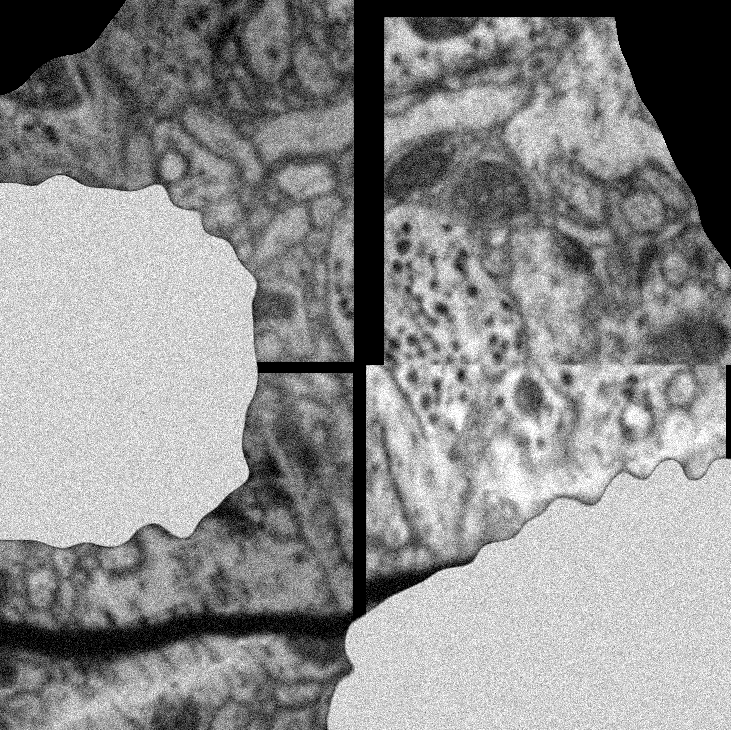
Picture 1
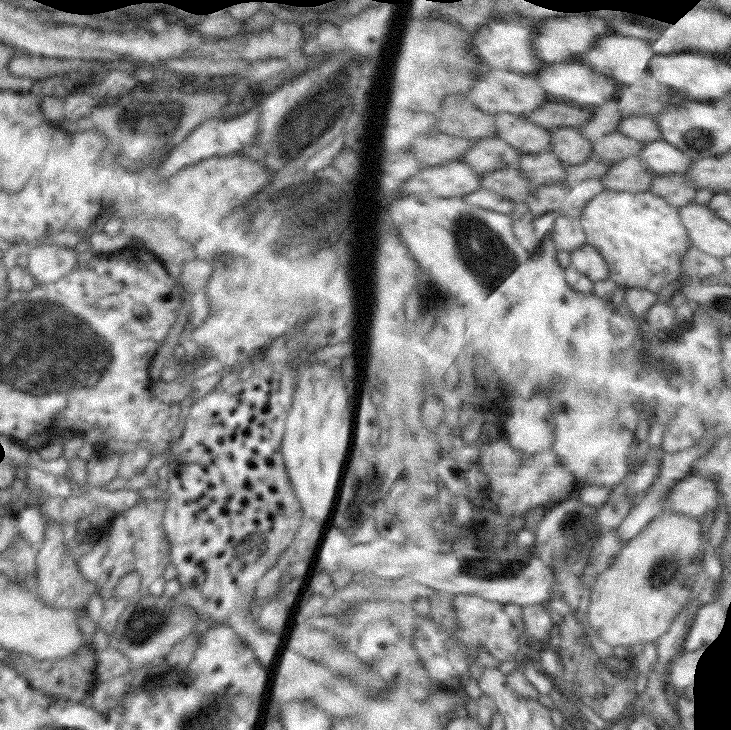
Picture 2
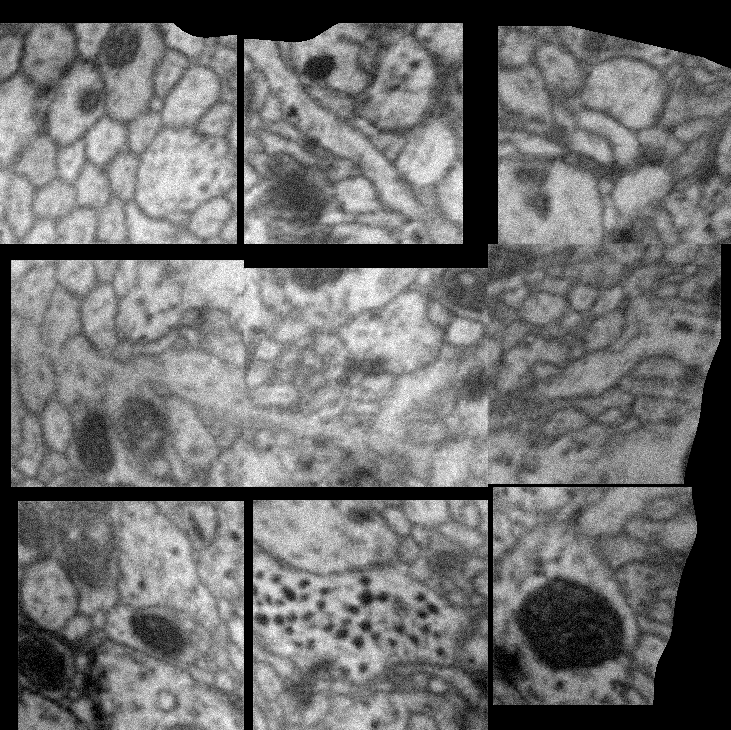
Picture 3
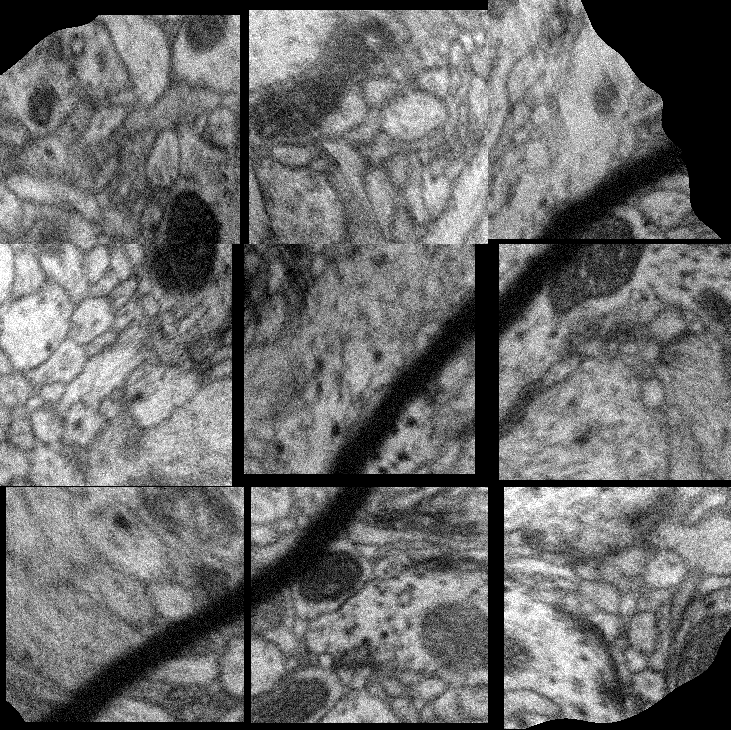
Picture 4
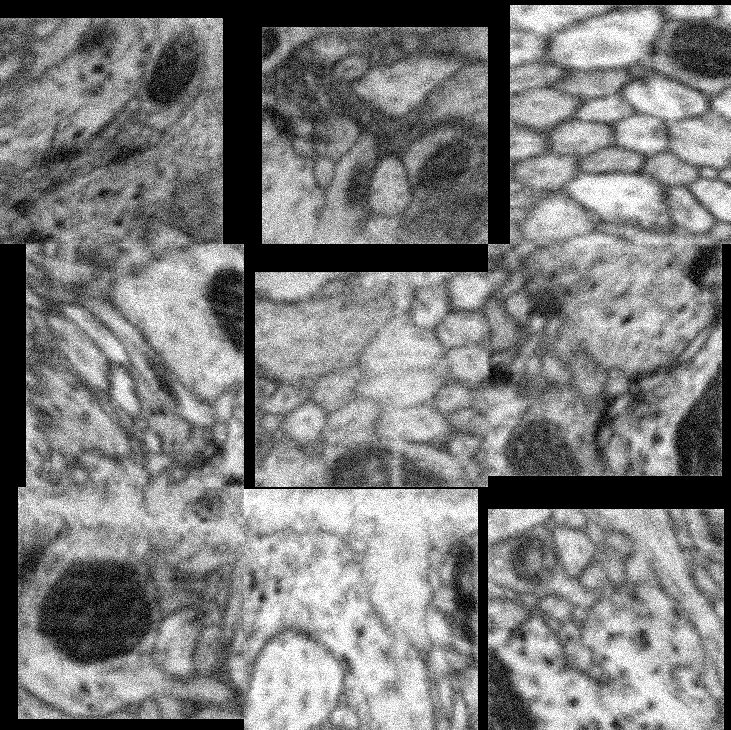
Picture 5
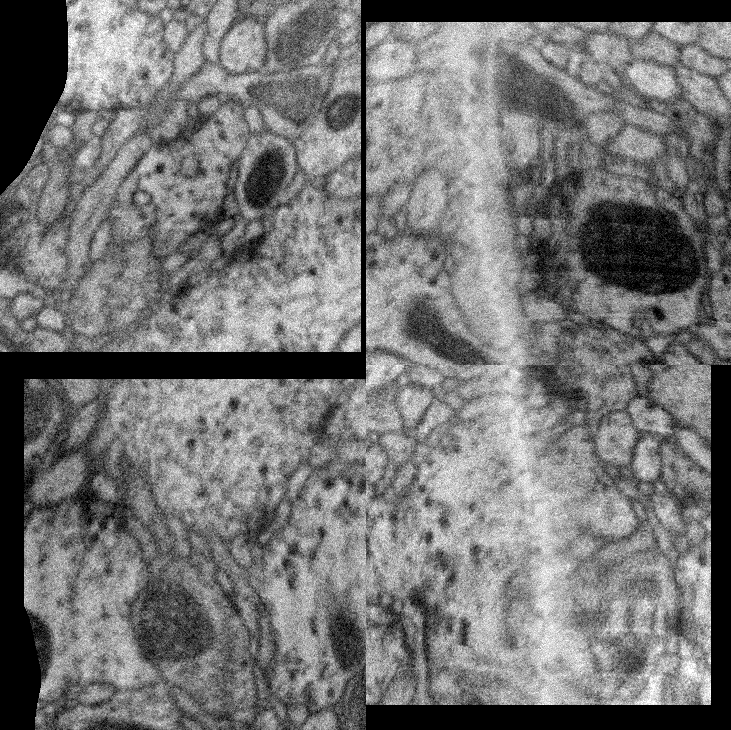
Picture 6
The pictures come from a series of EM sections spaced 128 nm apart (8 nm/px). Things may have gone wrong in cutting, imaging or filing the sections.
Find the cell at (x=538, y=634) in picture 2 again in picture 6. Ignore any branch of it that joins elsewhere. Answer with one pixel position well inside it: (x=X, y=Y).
(x=618, y=440)

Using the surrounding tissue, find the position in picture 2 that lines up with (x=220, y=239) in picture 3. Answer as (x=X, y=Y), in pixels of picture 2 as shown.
(x=563, y=278)

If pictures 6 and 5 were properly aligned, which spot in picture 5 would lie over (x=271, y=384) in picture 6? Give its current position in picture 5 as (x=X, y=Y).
(x=107, y=241)

